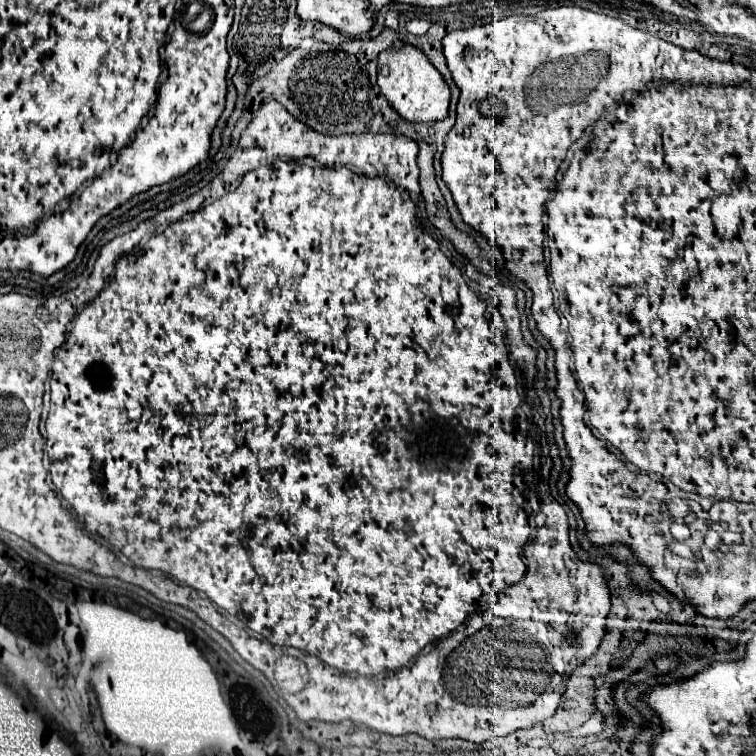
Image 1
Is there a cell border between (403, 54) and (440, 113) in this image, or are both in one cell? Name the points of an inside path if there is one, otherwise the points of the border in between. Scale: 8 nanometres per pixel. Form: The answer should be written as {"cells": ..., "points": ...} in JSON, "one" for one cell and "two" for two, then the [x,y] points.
{"cells":"one","points":[[436,103]]}

